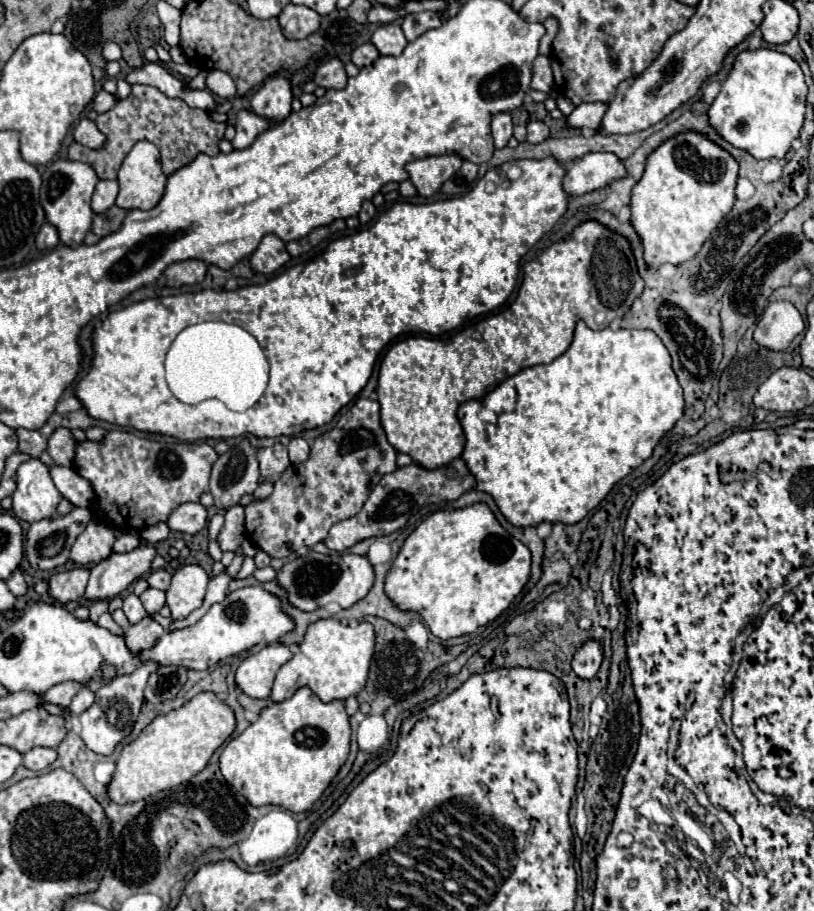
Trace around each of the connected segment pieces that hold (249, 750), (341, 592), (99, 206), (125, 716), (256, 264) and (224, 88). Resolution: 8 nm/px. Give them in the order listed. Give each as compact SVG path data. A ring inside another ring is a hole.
M298 688L292 698L266 706L254 724L226 744L220 772L252 806L276 804L290 812L306 812L346 762L348 748L350 724L344 702L322 702L312 690Z
M310 552L308 556L298 556L296 560L284 564L278 570L278 586L286 592L288 604L294 608L300 608L304 612L312 612L316 608L322 608L330 602L340 604L342 608L354 606L360 598L364 598L374 582L374 570L370 562L364 556L358 554L316 554Z
M100 180L96 184L94 196L92 196L92 210L94 212L104 212L108 210L118 196L118 182L116 180Z
M140 666L140 670L136 670L136 674L128 674L128 676L118 676L112 682L104 684L100 690L96 690L96 702L84 712L80 714L80 722L82 722L82 732L80 738L84 740L84 744L98 752L98 754L112 754L116 744L130 734L132 724L138 718L140 706L144 702L144 686L148 676L156 670L156 666Z
M268 234L262 238L256 252L250 256L250 266L256 272L272 274L280 266L284 266L288 260L290 260L290 254L286 250L286 244L280 238Z
M212 70L208 72L206 78L206 86L218 94L220 98L230 98L236 94L236 84L232 82L232 78L228 78L228 74L224 74L222 70Z

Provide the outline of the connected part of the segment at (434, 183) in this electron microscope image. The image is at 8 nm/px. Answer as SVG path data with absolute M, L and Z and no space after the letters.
M442 154L442 156L426 156L412 160L406 170L410 174L412 184L416 186L420 196L432 196L440 190L440 186L460 170L462 156L458 154Z

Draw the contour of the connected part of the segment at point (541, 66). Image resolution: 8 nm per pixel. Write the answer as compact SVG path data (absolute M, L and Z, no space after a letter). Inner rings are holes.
M538 56L534 60L530 88L540 90L540 92L550 92L552 84L554 84L554 78L552 78L552 70L550 70L550 60L548 60L548 56Z

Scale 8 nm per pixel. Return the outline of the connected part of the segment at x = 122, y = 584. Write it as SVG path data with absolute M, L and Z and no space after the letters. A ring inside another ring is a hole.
M138 546L128 554L112 552L106 560L92 566L84 596L88 600L112 600L134 580L150 572L156 554L154 546Z

